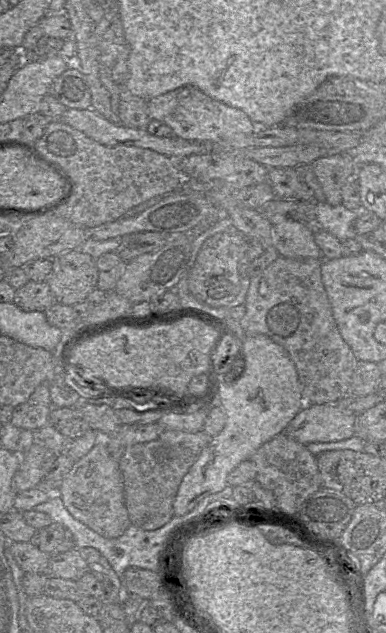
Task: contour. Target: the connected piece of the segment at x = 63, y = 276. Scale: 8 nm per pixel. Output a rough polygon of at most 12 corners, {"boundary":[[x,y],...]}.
{"boundary":[[74,249],[52,259],[46,282],[73,306],[97,288],[96,260]]}

